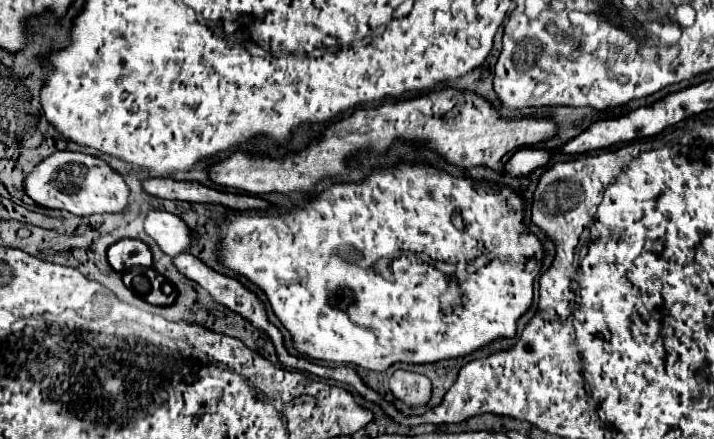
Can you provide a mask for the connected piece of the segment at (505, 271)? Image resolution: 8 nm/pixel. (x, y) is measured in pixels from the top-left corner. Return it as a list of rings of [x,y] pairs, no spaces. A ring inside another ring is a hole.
[[[404,164],[398,168],[378,170],[376,174],[372,174],[370,178],[366,178],[362,182],[336,184],[330,190],[326,190],[324,194],[320,194],[316,200],[306,204],[302,210],[292,210],[290,214],[282,214],[282,216],[258,216],[258,214],[228,216],[226,222],[222,224],[222,264],[234,272],[246,276],[250,282],[254,282],[256,286],[260,286],[266,292],[274,314],[288,328],[292,342],[294,342],[294,348],[298,348],[300,352],[304,352],[316,360],[326,360],[326,362],[336,362],[336,364],[352,364],[352,366],[360,366],[366,370],[382,372],[396,362],[426,364],[426,362],[438,362],[438,360],[446,360],[446,358],[466,356],[466,354],[474,352],[476,348],[482,348],[500,336],[512,338],[516,334],[516,320],[532,304],[534,278],[538,276],[540,260],[544,256],[544,250],[542,250],[538,238],[524,228],[522,218],[524,218],[522,198],[512,190],[504,190],[504,194],[498,194],[498,196],[496,194],[480,194],[472,188],[472,180],[452,178],[448,174],[434,170],[432,166],[408,166],[408,164]],[[456,208],[462,212],[464,226],[466,226],[464,232],[460,232],[452,222],[452,214]],[[486,250],[492,254],[492,260],[488,260],[482,268],[470,272],[466,268],[466,264],[470,260],[474,260],[476,256],[486,254]],[[394,254],[396,254],[396,258],[388,266],[394,280],[386,280],[382,274],[376,272],[374,264],[376,264],[376,260],[386,258],[386,256],[394,256]],[[418,254],[428,254],[430,258],[442,260],[442,262],[456,262],[456,266],[458,266],[458,270],[456,270],[456,296],[446,296],[444,290],[450,288],[450,278],[442,272],[438,272],[438,276],[442,278],[442,288],[428,288],[428,282],[422,282],[422,266],[430,268],[430,264],[424,264],[418,258]]]

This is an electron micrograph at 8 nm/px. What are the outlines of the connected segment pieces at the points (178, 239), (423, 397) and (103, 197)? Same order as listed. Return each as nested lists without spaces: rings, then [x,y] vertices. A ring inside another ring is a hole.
[[[164,210],[150,212],[146,216],[144,228],[156,240],[156,244],[162,248],[162,252],[172,258],[186,252],[194,240],[188,224],[180,216],[164,212]]]
[[[400,368],[390,378],[390,390],[398,400],[402,400],[410,406],[418,406],[418,404],[428,402],[430,392],[432,392],[432,384],[426,376]]]
[[[54,152],[34,168],[24,180],[26,194],[44,208],[68,210],[76,216],[122,212],[128,204],[130,188],[124,178],[112,170],[102,158],[82,152]]]

